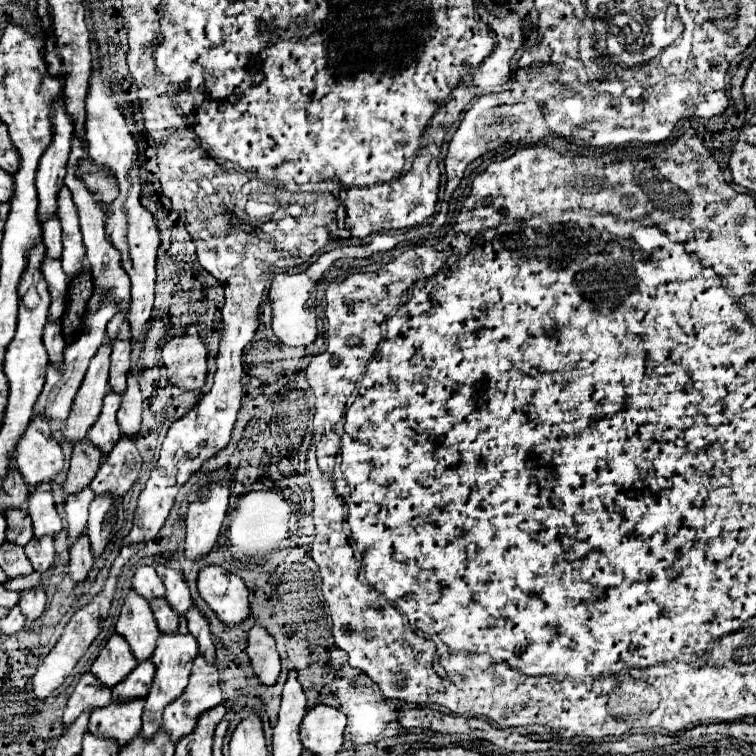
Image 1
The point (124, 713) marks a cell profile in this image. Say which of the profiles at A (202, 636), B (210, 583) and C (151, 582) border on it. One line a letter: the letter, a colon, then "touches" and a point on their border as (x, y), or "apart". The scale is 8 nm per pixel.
A: apart
B: apart
C: apart

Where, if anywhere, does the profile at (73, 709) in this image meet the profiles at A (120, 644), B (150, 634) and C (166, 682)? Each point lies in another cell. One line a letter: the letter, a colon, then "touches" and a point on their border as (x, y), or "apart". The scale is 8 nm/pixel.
A: touches (100, 680)
B: apart
C: apart

